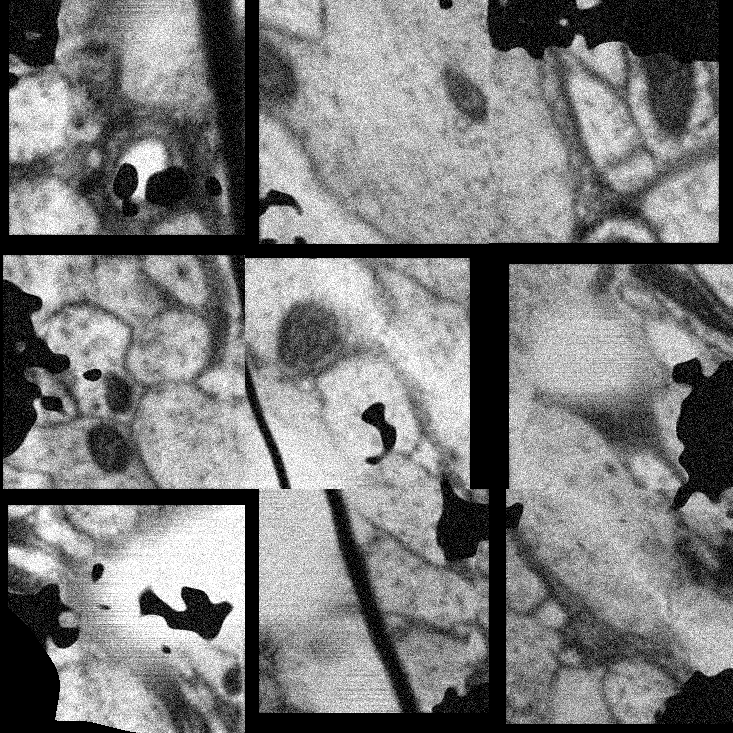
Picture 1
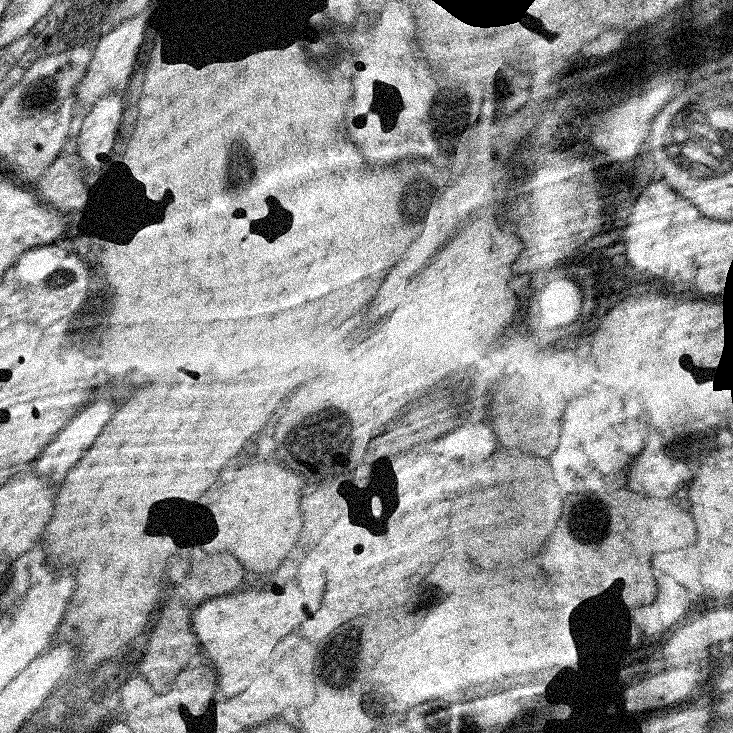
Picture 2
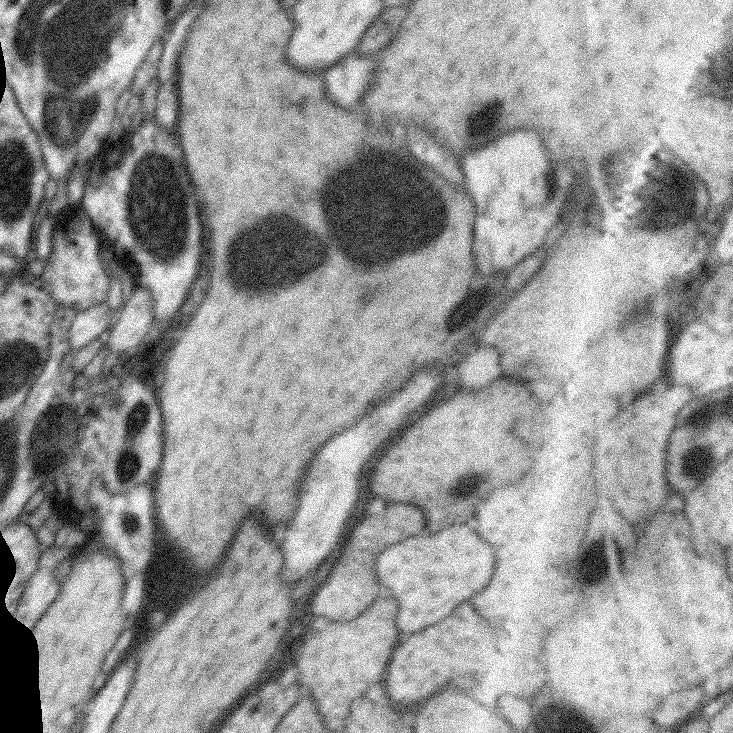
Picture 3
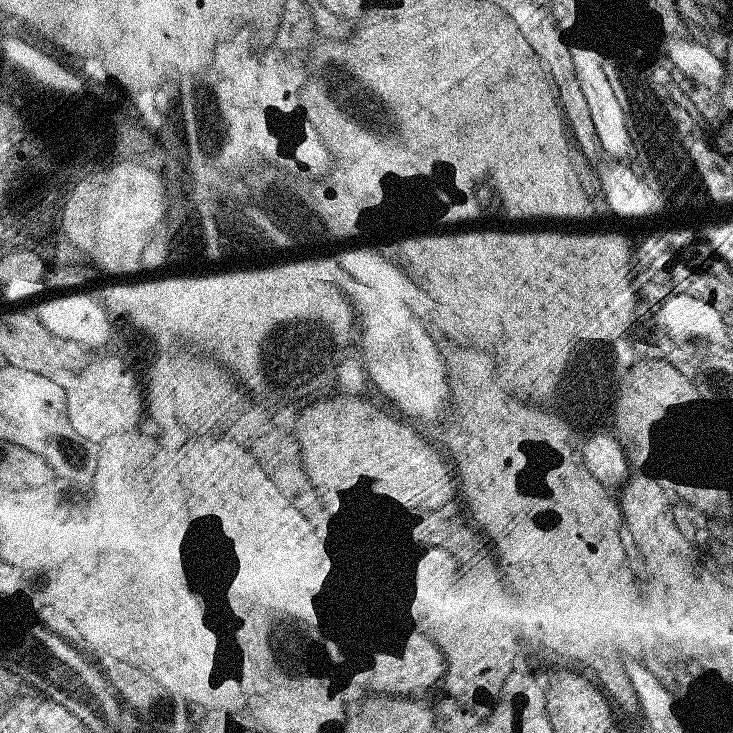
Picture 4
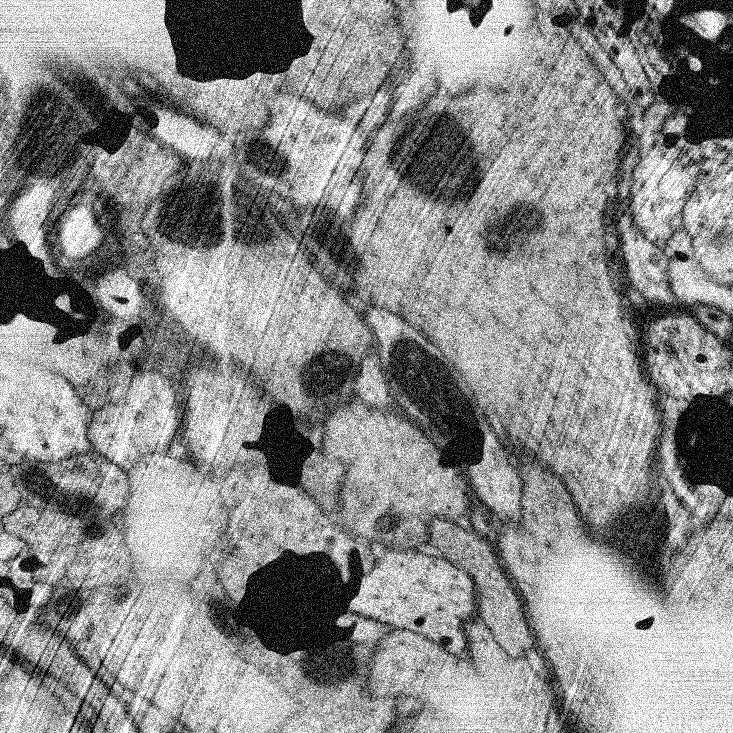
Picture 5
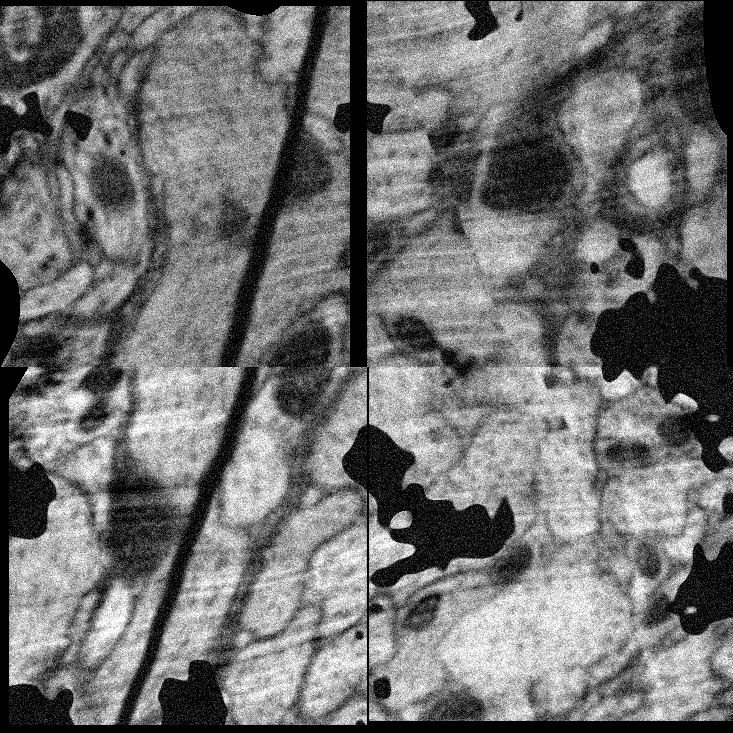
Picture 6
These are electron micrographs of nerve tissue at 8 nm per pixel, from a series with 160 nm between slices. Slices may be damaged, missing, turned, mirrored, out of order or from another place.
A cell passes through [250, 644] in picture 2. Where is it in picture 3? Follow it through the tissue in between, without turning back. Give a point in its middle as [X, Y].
[432, 573]

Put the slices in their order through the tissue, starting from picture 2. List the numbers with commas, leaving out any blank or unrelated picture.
2, 1, 4, 5, 6, 3

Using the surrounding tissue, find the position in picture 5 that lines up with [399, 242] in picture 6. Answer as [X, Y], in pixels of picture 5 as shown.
[316, 255]

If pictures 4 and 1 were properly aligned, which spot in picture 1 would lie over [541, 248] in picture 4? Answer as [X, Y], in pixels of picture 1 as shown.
[493, 196]

